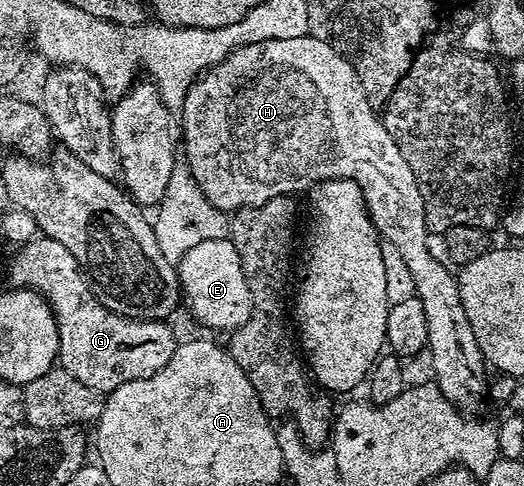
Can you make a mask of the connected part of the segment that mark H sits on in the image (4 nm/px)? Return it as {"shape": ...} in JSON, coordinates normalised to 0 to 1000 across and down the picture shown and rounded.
{"shape":[[[601,74],[563,78],[561,82],[500,82],[485,91],[469,91],[462,99],[448,103],[439,115],[431,115],[431,123],[424,123],[414,136],[405,136],[399,144],[391,144],[366,171],[366,179],[359,185],[359,198],[347,220],[347,233],[351,233],[351,251],[347,243],[347,296],[349,302],[351,296],[355,300],[355,317],[359,321],[359,333],[355,333],[357,348],[366,352],[366,360],[374,374],[380,377],[391,403],[420,432],[448,436],[452,432],[468,432],[473,424],[508,420],[508,412],[523,412],[523,403],[538,403],[540,399],[565,403],[571,401],[571,391],[582,389],[580,393],[586,393],[609,377],[630,372],[632,366],[666,366],[685,379],[687,391],[695,399],[695,418],[702,424],[702,436],[710,442],[710,457],[718,463],[718,473],[725,479],[727,492],[742,508],[746,508],[744,504],[756,506],[758,519],[763,521],[758,523],[761,537],[771,539],[775,551],[782,551],[782,568],[790,568],[794,611],[802,615],[805,634],[813,642],[813,683],[817,685],[813,728],[824,735],[824,761],[832,767],[828,790],[838,796],[847,819],[859,823],[872,844],[880,848],[908,848],[908,842],[922,831],[924,809],[931,802],[929,765],[933,767],[933,763],[927,759],[924,728],[912,716],[912,700],[905,691],[905,675],[897,675],[897,658],[889,650],[889,634],[882,626],[872,566],[845,537],[840,541],[824,525],[824,514],[817,508],[821,475],[813,461],[809,405],[802,393],[798,370],[790,362],[782,337],[775,337],[775,321],[767,321],[760,296],[737,272],[731,241],[706,214],[706,206],[687,171],[687,160],[679,154],[679,144],[664,128],[664,121],[656,117],[655,109],[643,97],[639,103],[630,88],[616,86],[615,80],[601,78]]]}

